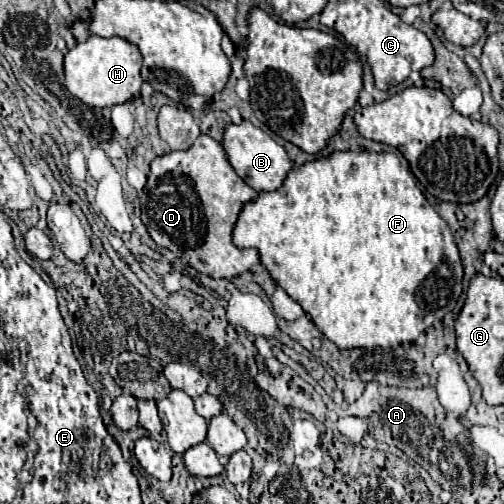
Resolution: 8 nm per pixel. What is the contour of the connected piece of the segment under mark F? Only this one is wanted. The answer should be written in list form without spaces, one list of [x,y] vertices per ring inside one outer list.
[[[333,151],[329,157],[319,157],[313,161],[307,161],[303,165],[291,167],[287,173],[283,185],[275,191],[261,191],[253,201],[245,203],[237,223],[233,227],[233,243],[237,247],[255,247],[259,251],[259,259],[265,265],[265,269],[271,273],[271,277],[281,283],[281,287],[287,291],[291,299],[295,299],[303,311],[313,319],[313,323],[323,331],[323,335],[333,341],[339,349],[355,349],[355,347],[397,347],[401,343],[413,343],[425,329],[429,329],[435,321],[441,321],[445,313],[453,311],[457,307],[457,301],[461,297],[461,281],[463,281],[463,267],[459,259],[457,245],[453,241],[449,225],[439,217],[439,213],[433,209],[433,205],[427,203],[421,189],[415,185],[415,179],[411,171],[407,171],[399,157],[389,151]]]

